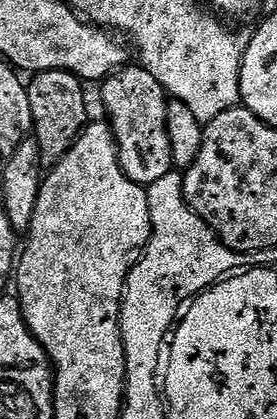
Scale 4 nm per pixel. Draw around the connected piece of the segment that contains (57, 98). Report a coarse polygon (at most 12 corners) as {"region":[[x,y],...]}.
{"region":[[80,77],[28,82],[41,164],[52,167],[90,124]]}

